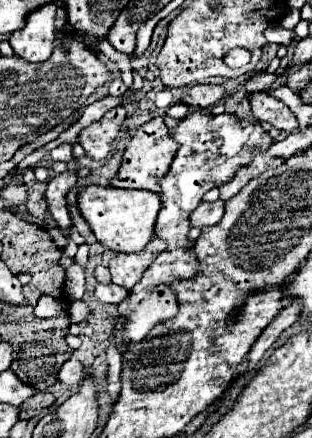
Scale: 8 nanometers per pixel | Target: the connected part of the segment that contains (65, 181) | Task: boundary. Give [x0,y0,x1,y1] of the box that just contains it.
[44,171,78,235]

